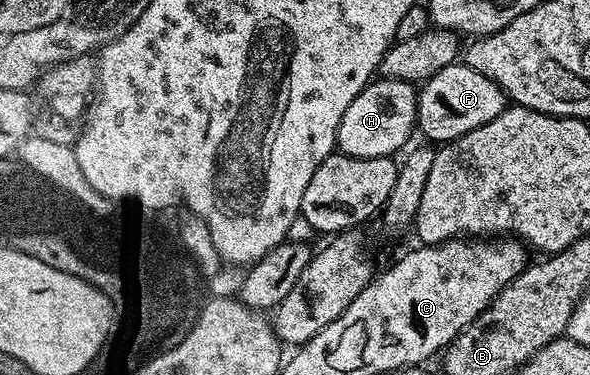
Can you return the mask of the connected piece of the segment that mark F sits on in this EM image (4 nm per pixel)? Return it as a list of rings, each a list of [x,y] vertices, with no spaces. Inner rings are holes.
[[[454,63],[443,67],[431,80],[420,86],[417,95],[417,124],[419,133],[429,143],[454,141],[483,123],[491,123],[495,115],[507,108],[505,92],[487,75],[479,75],[472,67],[464,63]]]

